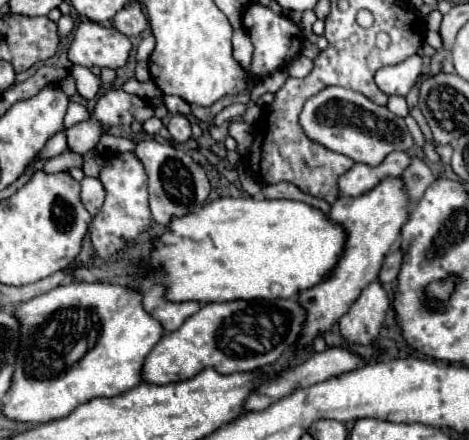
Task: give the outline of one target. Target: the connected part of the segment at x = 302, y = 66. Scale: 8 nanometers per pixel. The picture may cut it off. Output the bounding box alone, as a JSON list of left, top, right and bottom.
[288,55,312,77]

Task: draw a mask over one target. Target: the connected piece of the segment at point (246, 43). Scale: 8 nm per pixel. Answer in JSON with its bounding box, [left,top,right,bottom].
[232,29,252,69]

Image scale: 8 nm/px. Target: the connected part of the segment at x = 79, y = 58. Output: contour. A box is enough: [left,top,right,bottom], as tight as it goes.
[68,21,132,69]

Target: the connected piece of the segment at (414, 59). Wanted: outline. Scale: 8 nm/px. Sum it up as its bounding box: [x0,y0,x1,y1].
[374,55,422,97]

